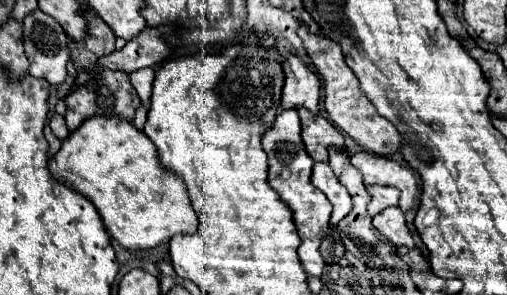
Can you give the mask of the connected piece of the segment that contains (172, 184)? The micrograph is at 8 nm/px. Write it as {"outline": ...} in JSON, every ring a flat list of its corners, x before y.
{"outline":[[92,116,90,120,84,120,78,130,70,132,58,154,50,160,50,172,56,180,62,180,84,194,98,208,112,238,116,238,128,250,154,248,160,242,168,242,176,234,194,234,198,228,198,214,190,204,182,178,164,168,158,160,154,142,144,136,144,132,140,132,130,120,120,116]]}

